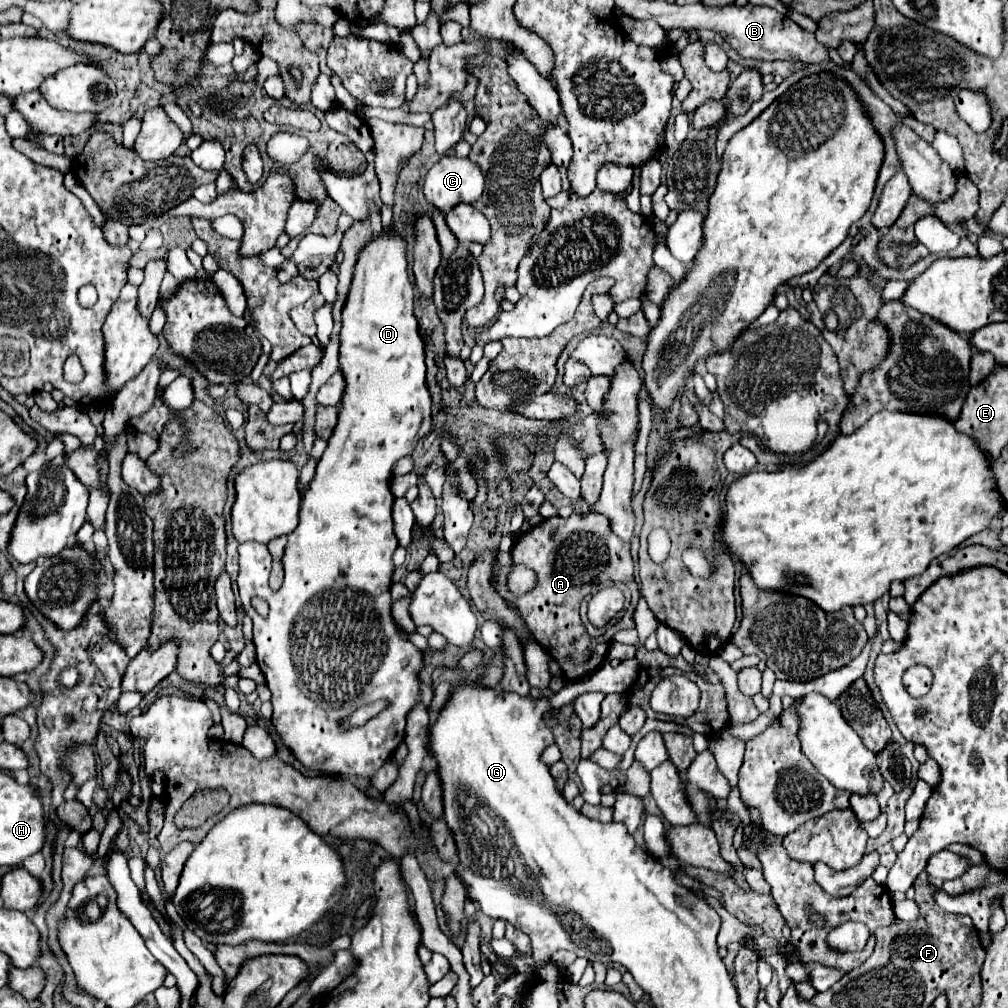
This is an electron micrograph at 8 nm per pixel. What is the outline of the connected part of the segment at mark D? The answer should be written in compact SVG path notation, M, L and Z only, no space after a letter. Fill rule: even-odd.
M393 232L383 234L373 238L363 252L359 254L357 266L355 266L355 276L353 276L353 284L347 296L347 302L343 306L343 328L341 328L341 348L339 348L339 368L341 374L345 378L345 392L341 398L341 408L339 408L339 420L337 426L333 430L333 436L327 440L327 448L317 464L317 472L315 478L311 480L305 498L301 502L301 510L299 510L299 524L297 528L289 534L289 542L283 550L281 556L281 564L283 564L283 572L285 572L285 580L283 586L273 592L267 584L269 574L271 574L271 564L273 558L267 550L267 546L263 544L253 544L253 542L245 542L239 546L239 576L237 576L237 586L239 586L239 596L243 602L243 610L245 614L251 616L253 620L253 644L257 648L257 664L261 666L267 686L273 694L271 704L273 704L273 726L279 734L279 738L283 740L283 744L293 752L293 756L309 770L321 770L329 776L333 774L353 774L353 776L363 776L363 778L373 778L377 774L377 770L393 756L393 752L397 750L397 746L403 742L405 738L405 718L407 712L413 708L413 704L419 702L419 670L423 666L423 658L421 658L421 650L415 648L405 636L401 636L395 628L395 620L391 616L391 578L393 578L393 562L391 556L395 552L397 538L393 532L393 520L391 520L391 510L393 510L393 502L395 496L391 492L391 478L393 478L393 466L399 458L409 456L413 452L413 448L417 446L417 442L421 438L425 438L431 432L431 394L425 382L425 342L419 334L419 326L417 320L413 316L413 286L409 282L407 276L407 258L405 258L405 248L407 244L395 236ZM259 596L265 598L269 602L269 614L263 618L259 616L253 608L251 608L251 598ZM375 700L389 700L391 706L381 712L379 716L371 718L367 724L355 728L355 726L343 726L343 720L349 718L359 706L375 702Z

